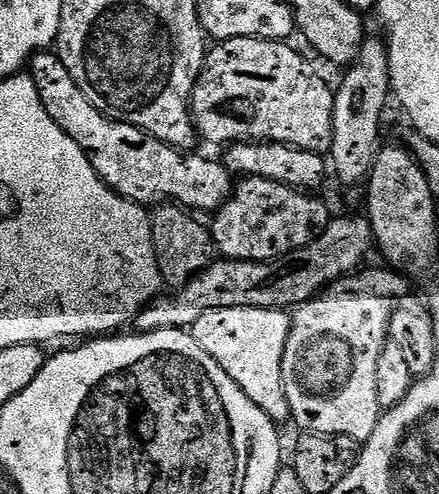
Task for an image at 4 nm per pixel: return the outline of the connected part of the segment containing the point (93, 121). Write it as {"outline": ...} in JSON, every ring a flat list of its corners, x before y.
{"outline":[[40,52,29,63,45,112,85,152,97,176,115,193,144,208,156,204,178,204,188,211,218,211,231,196,233,175,222,161,210,162,195,152,188,153,187,162,178,149,128,123,114,122,98,111,82,94,73,77,60,62,58,53]]}

